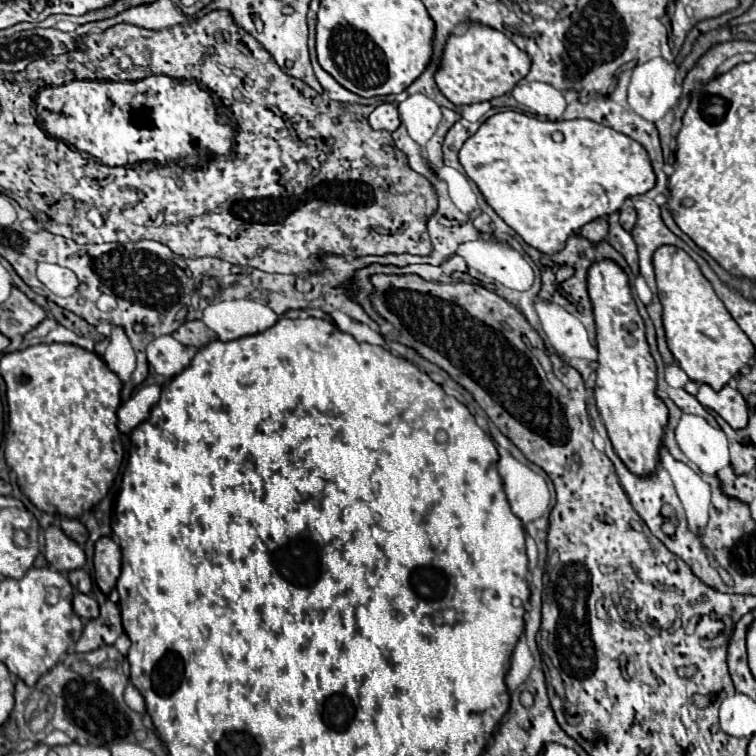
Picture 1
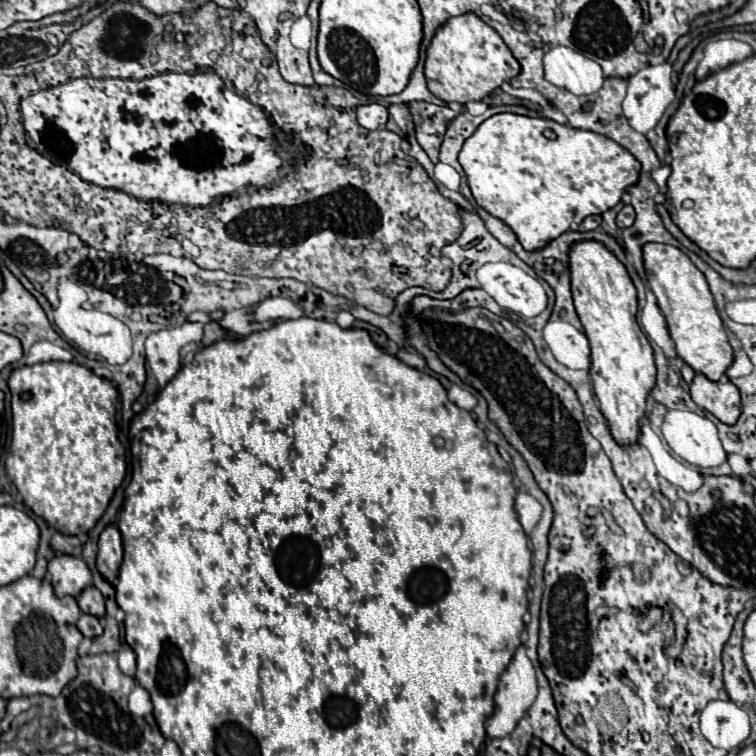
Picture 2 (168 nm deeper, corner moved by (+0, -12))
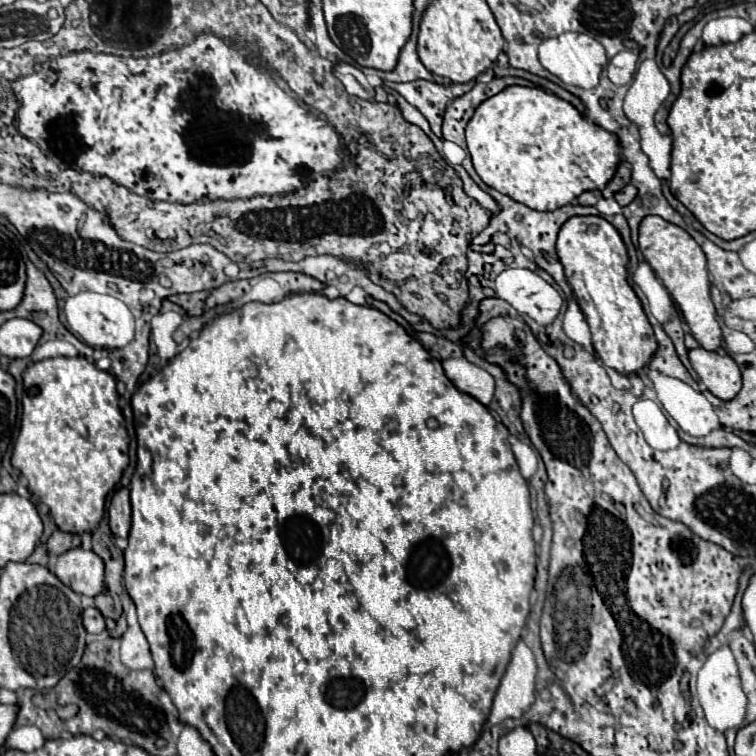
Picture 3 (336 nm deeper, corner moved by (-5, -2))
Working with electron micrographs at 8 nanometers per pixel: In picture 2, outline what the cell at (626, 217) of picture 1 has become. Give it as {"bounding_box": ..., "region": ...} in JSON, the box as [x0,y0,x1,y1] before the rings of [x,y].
{"bounding_box":[616,206,634,230],"region":[[[624,206],[624,208],[618,212],[618,216],[616,216],[616,224],[618,224],[620,230],[630,228],[630,226],[634,224],[634,208],[632,208],[632,206]]]}

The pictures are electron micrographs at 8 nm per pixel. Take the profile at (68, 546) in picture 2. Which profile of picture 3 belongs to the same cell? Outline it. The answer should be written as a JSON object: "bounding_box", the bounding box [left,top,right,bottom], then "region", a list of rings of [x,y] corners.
{"bounding_box":[47,530,81,556],"region":[[[55,530],[47,540],[47,552],[49,552],[49,556],[59,556],[65,550],[77,548],[79,544],[81,544],[81,538],[77,534],[67,534],[67,532]]]}

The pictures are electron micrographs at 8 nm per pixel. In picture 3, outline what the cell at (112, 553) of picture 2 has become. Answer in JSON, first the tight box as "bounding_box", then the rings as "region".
{"bounding_box":[109,488,131,538],"region":[[[119,488],[109,504],[109,526],[115,536],[127,538],[131,528],[131,502],[129,488]]]}

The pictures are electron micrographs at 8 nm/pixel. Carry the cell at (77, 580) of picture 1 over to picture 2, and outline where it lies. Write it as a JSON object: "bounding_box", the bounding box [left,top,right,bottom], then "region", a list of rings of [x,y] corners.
{"bounding_box":[78,586,106,616],"region":[[[94,586],[84,588],[84,592],[78,596],[78,606],[82,612],[92,614],[92,616],[104,616],[104,612],[106,612],[104,610],[104,598]]]}

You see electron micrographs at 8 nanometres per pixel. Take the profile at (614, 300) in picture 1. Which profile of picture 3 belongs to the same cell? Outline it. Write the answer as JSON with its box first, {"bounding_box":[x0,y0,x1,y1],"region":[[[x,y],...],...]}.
{"bounding_box":[557,216,657,374],"region":[[[573,216],[557,238],[557,256],[565,268],[565,278],[587,318],[593,334],[593,348],[605,366],[621,374],[639,374],[657,350],[653,328],[641,308],[641,302],[627,282],[627,248],[603,216]]]}

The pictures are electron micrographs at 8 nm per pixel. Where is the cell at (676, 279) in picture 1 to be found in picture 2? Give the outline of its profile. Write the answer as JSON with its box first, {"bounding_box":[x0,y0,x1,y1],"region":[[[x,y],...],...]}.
{"bounding_box":[644,244,734,380],"region":[[[646,244],[644,268],[648,286],[664,312],[672,342],[676,346],[676,356],[682,358],[694,372],[708,376],[708,380],[720,380],[734,362],[734,348],[728,342],[726,328],[718,316],[704,274],[682,250],[668,244]]]}

